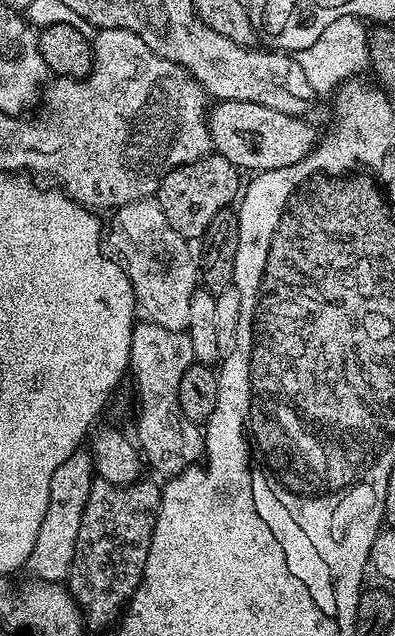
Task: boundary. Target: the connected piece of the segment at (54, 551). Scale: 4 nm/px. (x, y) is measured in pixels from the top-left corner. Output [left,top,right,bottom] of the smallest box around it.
[28,450,95,582]

